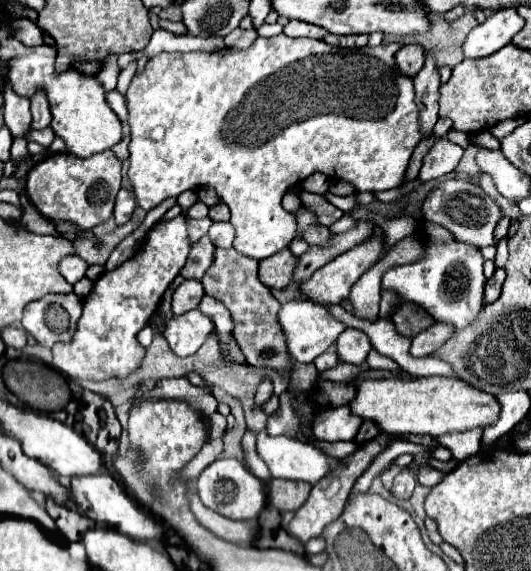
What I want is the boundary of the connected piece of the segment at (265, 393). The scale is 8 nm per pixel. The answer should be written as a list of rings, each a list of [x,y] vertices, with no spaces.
[[[263,380],[255,394],[255,410],[263,410],[263,404],[271,398],[271,394],[273,394],[273,384],[269,380]]]

